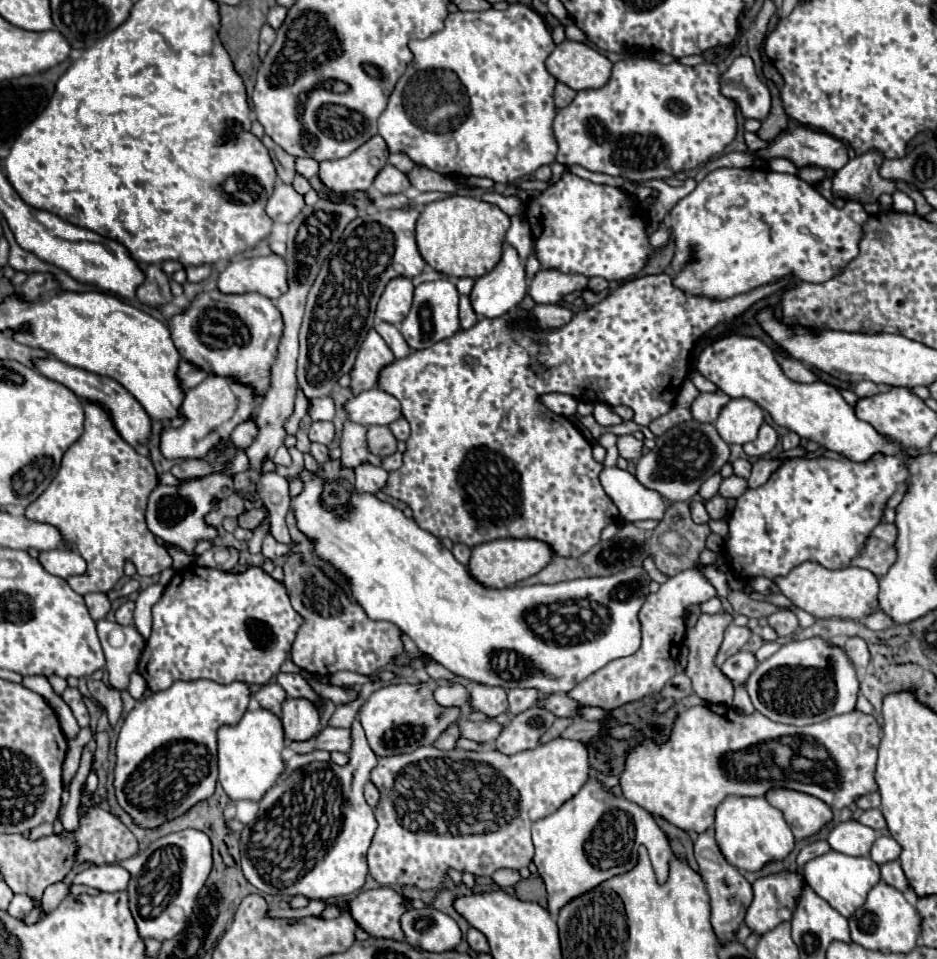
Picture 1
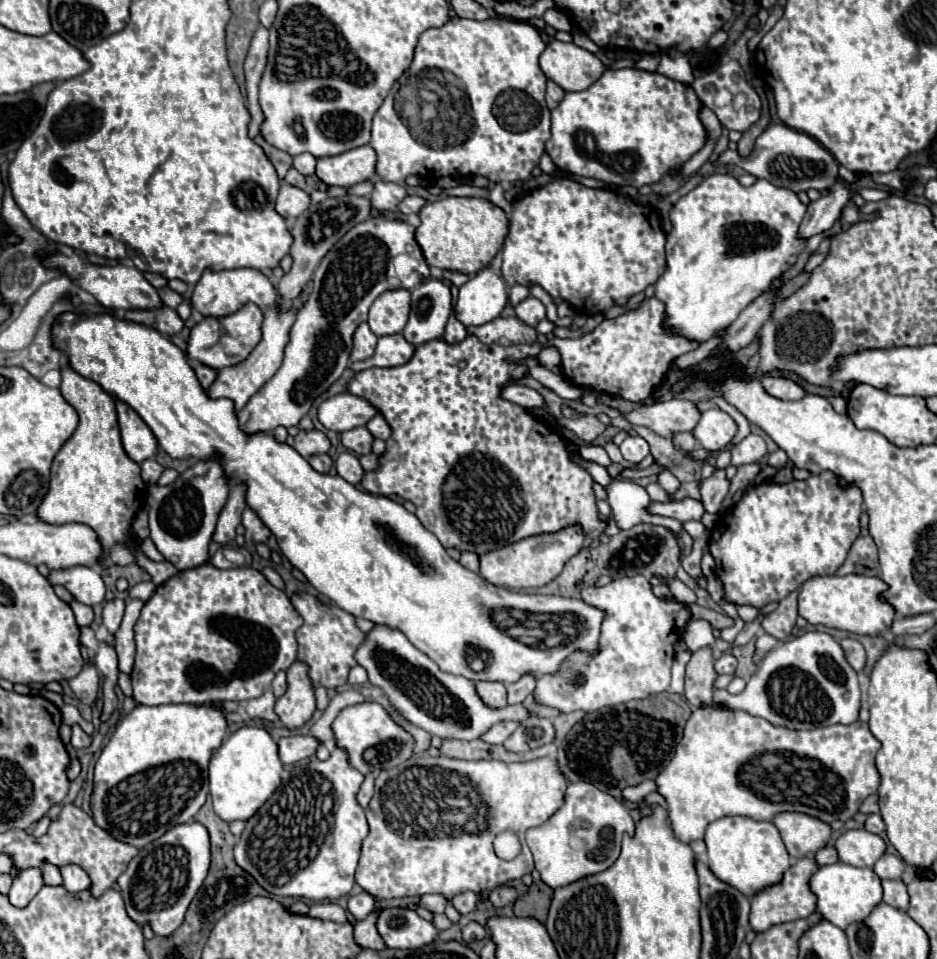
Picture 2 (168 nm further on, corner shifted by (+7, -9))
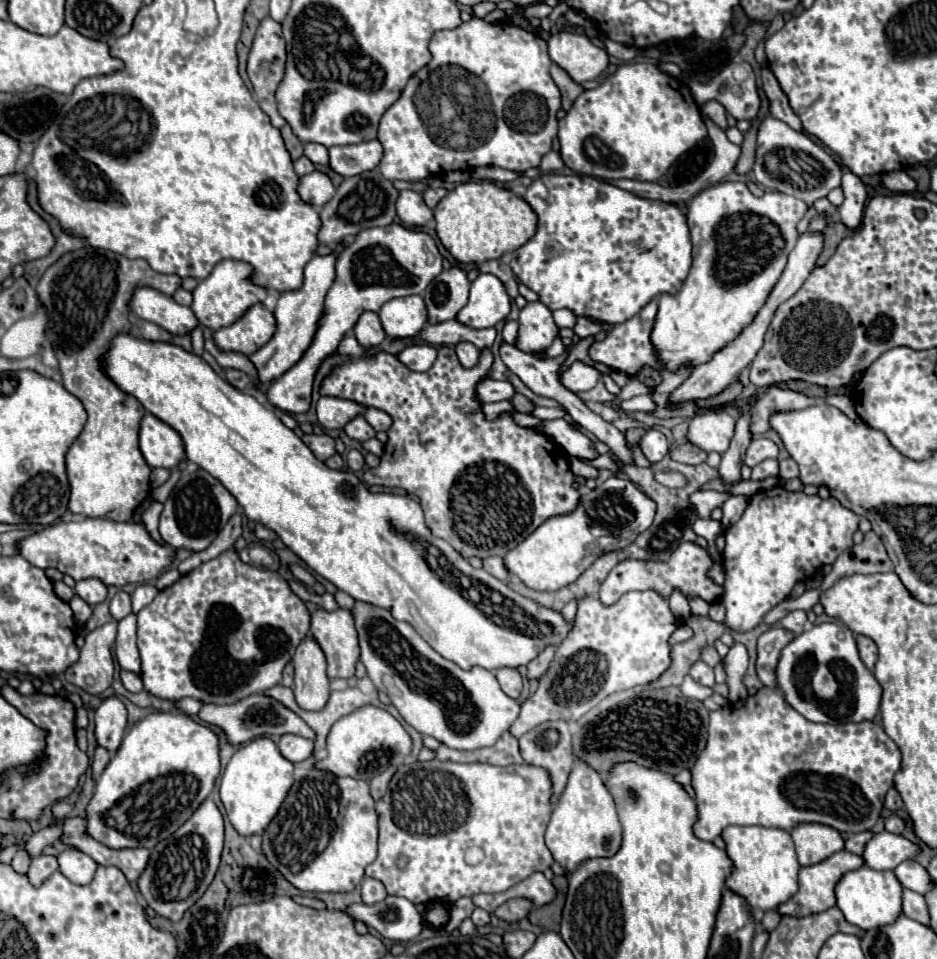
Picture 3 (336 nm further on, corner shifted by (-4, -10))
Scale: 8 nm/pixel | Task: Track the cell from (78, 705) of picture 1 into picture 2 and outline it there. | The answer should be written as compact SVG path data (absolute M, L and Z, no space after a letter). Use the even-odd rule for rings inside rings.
M74 724L72 726L72 746L80 750L80 748L88 748L90 744L92 744L92 736L86 734L78 724Z

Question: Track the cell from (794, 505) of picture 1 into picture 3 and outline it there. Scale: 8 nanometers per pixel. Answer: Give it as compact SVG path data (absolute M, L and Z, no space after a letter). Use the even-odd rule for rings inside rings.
M777 485L773 487L771 491L759 491L755 493L751 499L749 499L749 505L743 513L743 517L725 531L725 551L723 551L723 567L725 567L725 585L723 585L723 603L727 607L727 617L725 617L725 623L727 627L735 629L735 631L749 631L753 629L755 625L761 623L763 615L767 611L771 611L775 605L779 605L781 601L785 601L793 589L795 583L799 581L807 581L811 579L813 575L817 575L825 565L833 565L835 559L845 551L845 549L851 549L853 547L853 533L859 529L859 517L853 515L853 511L849 511L847 507L841 507L841 503L835 499L835 497L829 497L829 499L821 499L819 495L805 495L803 491L787 491L785 487Z

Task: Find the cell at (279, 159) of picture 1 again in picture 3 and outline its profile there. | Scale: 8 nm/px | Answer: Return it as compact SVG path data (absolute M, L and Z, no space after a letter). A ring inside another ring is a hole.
M289 125L281 127L281 137L285 141L285 147L287 147L289 155L291 155L291 161L297 161L303 155L303 143L293 135L293 131L291 131Z

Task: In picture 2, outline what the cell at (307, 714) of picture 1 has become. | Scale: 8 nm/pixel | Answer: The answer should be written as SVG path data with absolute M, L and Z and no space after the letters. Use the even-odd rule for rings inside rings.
M292 662L286 670L288 688L276 700L276 714L284 728L300 728L304 726L316 710L314 684L308 676L308 666L304 662Z

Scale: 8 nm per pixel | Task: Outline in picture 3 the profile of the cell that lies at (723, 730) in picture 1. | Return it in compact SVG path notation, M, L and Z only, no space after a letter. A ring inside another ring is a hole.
M761 687L757 695L745 701L711 711L707 735L707 745L691 767L697 803L693 833L701 841L713 841L727 825L761 825L791 831L797 823L823 823L841 833L867 831L879 819L885 793L893 787L893 777L901 765L901 753L881 725L873 721L845 725L809 723L771 687ZM805 753L811 755L809 761L805 761Z

